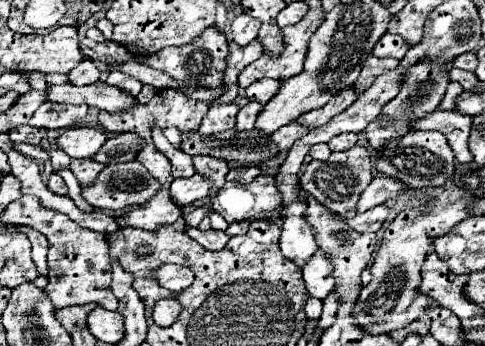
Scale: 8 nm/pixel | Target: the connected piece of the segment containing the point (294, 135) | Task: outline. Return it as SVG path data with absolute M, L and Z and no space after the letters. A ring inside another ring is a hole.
M292 121L292 123L280 127L278 131L274 131L274 133L270 135L270 145L274 145L278 153L288 151L288 149L294 145L296 139L300 139L302 135L306 135L306 131L308 131L308 129L302 129L296 121Z

